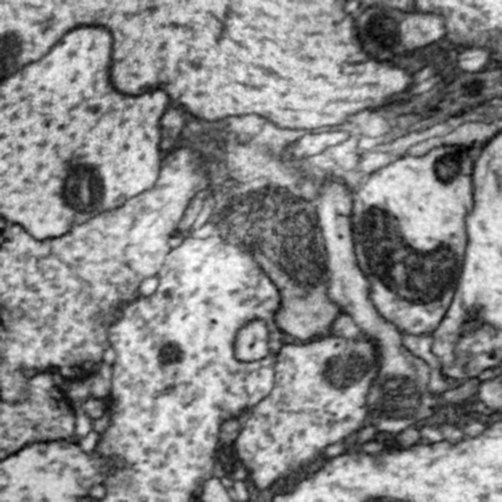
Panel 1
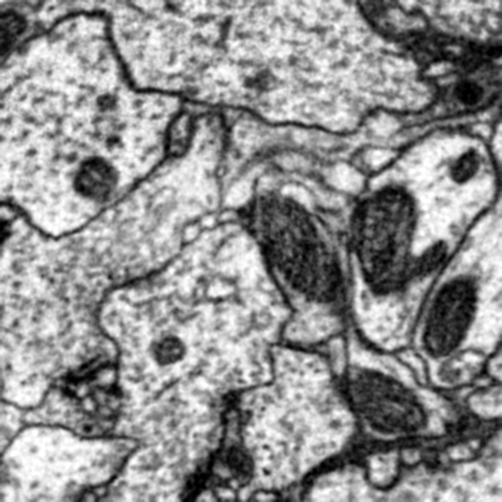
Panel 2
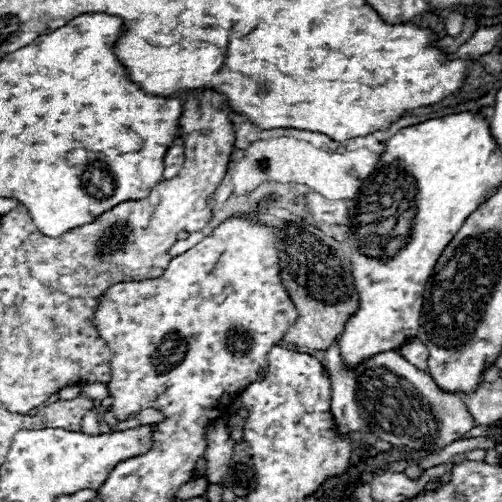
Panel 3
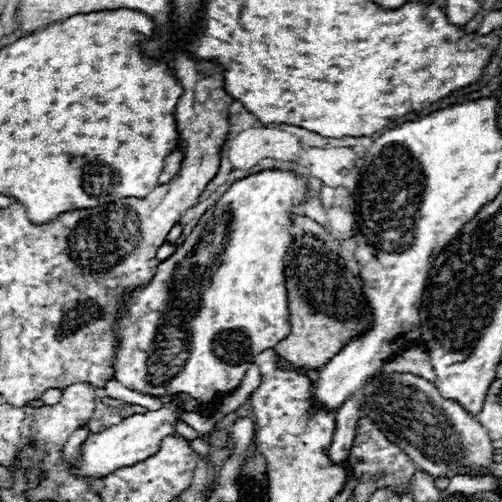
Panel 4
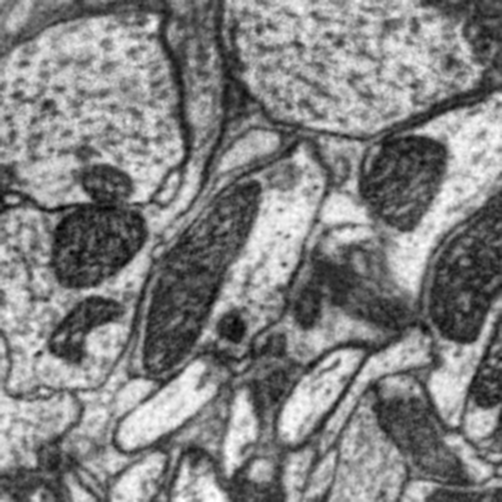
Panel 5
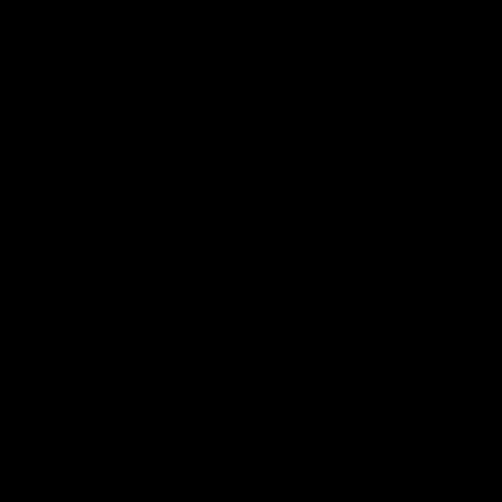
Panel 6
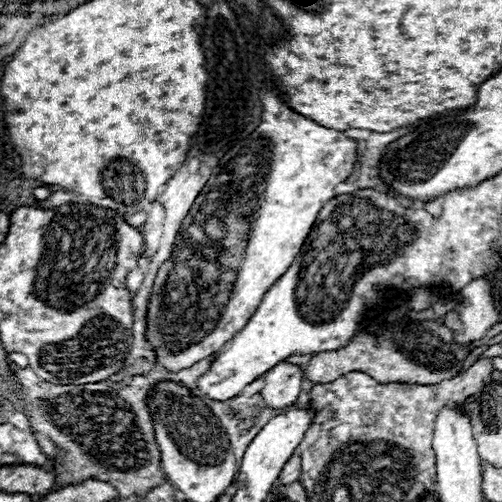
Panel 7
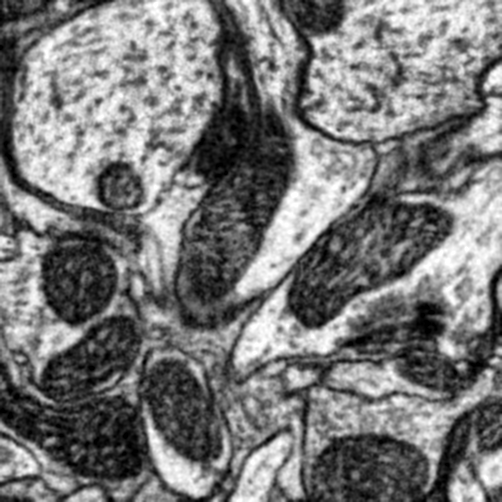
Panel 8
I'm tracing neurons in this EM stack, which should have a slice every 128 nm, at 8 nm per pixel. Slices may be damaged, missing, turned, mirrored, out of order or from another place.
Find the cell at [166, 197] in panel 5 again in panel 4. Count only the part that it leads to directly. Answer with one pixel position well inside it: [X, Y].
[173, 164]

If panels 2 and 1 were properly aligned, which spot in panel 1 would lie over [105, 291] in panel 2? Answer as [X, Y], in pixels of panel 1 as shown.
[97, 297]

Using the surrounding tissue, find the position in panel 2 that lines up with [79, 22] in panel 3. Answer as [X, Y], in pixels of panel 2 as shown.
[78, 18]

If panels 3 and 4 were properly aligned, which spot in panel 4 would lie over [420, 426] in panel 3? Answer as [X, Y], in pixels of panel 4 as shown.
[425, 431]

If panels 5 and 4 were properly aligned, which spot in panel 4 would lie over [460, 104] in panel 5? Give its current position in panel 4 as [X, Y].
[462, 98]

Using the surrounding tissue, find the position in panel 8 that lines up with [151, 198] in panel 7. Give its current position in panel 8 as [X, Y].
[146, 204]

